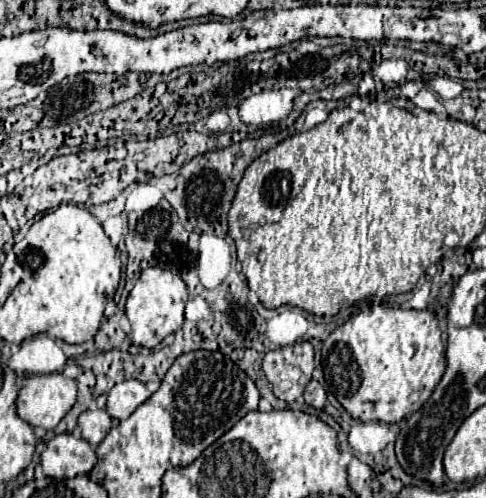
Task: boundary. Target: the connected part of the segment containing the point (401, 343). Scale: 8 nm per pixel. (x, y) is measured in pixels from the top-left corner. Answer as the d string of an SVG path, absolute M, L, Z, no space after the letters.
M369 308L347 320L343 326L331 332L323 342L323 372L331 394L339 404L359 420L379 420L387 424L397 424L405 416L415 414L431 396L433 388L445 372L445 344L441 340L441 330L437 328L437 318L431 310L403 310L403 308Z

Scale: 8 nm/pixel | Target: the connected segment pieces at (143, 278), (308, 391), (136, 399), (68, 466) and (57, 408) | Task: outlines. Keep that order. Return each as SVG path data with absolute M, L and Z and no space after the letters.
M161 268L143 270L133 290L129 292L129 298L125 304L125 314L131 324L131 332L129 332L131 342L143 348L153 348L165 336L177 332L185 320L183 318L185 304L187 304L187 286L180 274L171 270L161 270Z
M311 380L311 382L305 386L303 398L305 398L305 404L311 406L311 408L315 408L315 410L323 410L325 400L327 400L327 398L325 398L325 390L323 390L323 386L321 386L317 380Z
M125 380L113 386L113 390L107 396L107 412L111 418L125 420L129 418L137 406L141 406L145 400L149 400L151 392L147 386L139 380Z
M59 434L55 436L45 452L41 454L43 474L57 480L85 476L97 464L97 454L81 436Z
M61 372L33 376L25 380L17 398L17 414L33 428L41 426L53 430L75 402L77 382L73 378L65 378Z

